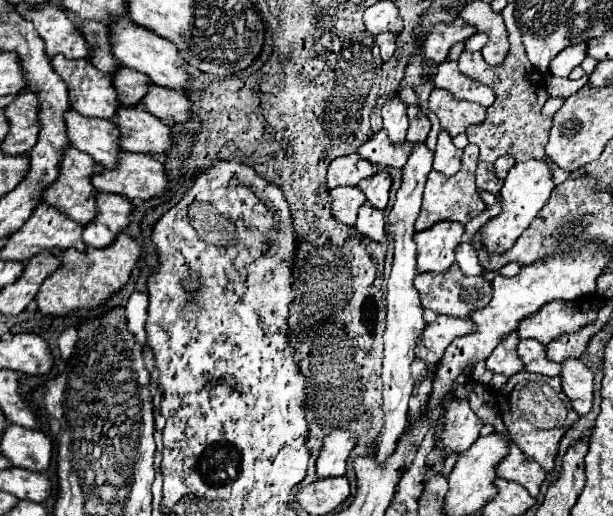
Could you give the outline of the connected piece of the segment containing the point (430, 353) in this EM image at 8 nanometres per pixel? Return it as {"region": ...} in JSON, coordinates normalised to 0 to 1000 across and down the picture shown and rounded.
{"region":[[[715,610],[705,630],[695,630],[688,665],[682,665],[682,696],[695,703],[715,703],[724,692],[728,672],[754,649],[777,641],[770,618],[734,618],[731,610]]]}

